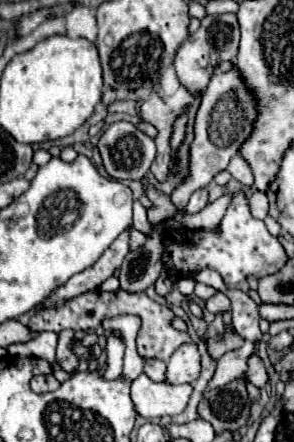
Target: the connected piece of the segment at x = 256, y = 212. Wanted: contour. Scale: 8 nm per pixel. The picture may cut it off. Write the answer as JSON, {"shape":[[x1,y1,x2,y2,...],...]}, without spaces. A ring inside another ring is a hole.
{"shape":[[253,191,249,195,249,209,255,219,265,219,267,207,269,207,269,203,267,203,267,195,263,191]]}

